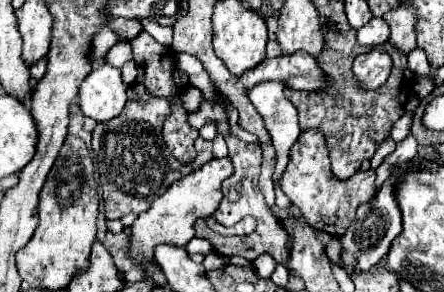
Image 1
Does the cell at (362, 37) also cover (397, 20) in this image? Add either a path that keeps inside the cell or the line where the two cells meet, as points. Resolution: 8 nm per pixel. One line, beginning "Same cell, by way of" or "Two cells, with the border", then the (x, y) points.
Two cells, with the border (383, 18), (387, 22), (387, 25), (390, 29), (390, 35), (388, 38), (387, 45)

